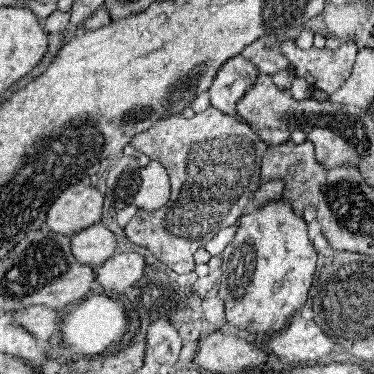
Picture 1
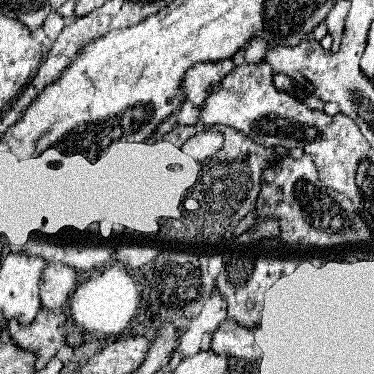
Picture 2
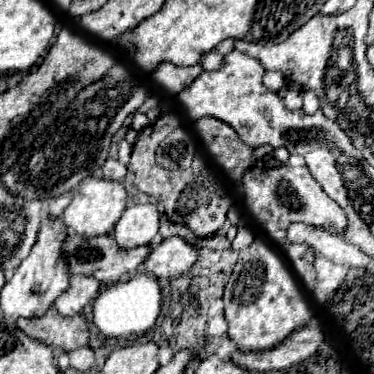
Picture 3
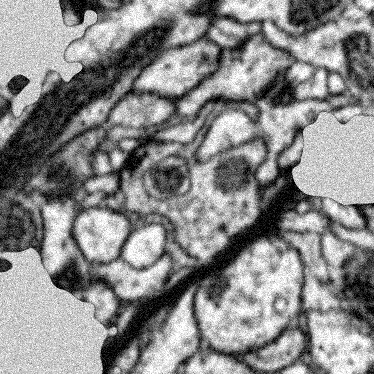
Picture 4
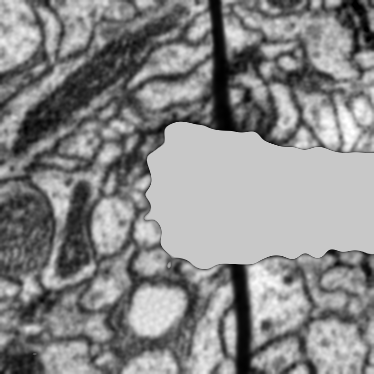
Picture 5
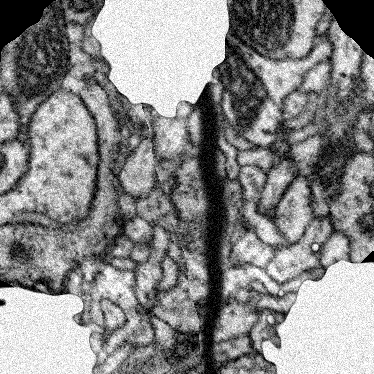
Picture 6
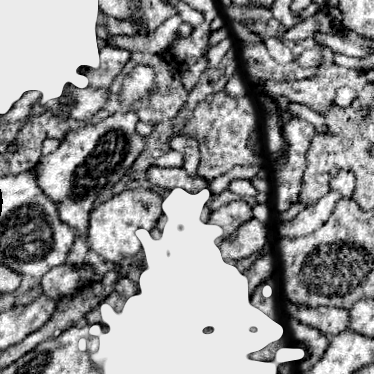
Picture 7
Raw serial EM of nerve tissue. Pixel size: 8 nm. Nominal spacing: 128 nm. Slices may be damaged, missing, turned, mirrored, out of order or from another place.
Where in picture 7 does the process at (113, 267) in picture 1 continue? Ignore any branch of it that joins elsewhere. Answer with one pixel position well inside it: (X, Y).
(249, 240)

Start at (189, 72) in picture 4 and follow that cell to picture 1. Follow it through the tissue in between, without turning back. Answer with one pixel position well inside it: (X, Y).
(238, 75)

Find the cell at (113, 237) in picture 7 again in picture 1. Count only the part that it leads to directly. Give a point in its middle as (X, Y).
(80, 207)

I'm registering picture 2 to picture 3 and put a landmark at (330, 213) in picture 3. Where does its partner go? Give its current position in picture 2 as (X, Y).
(339, 224)

